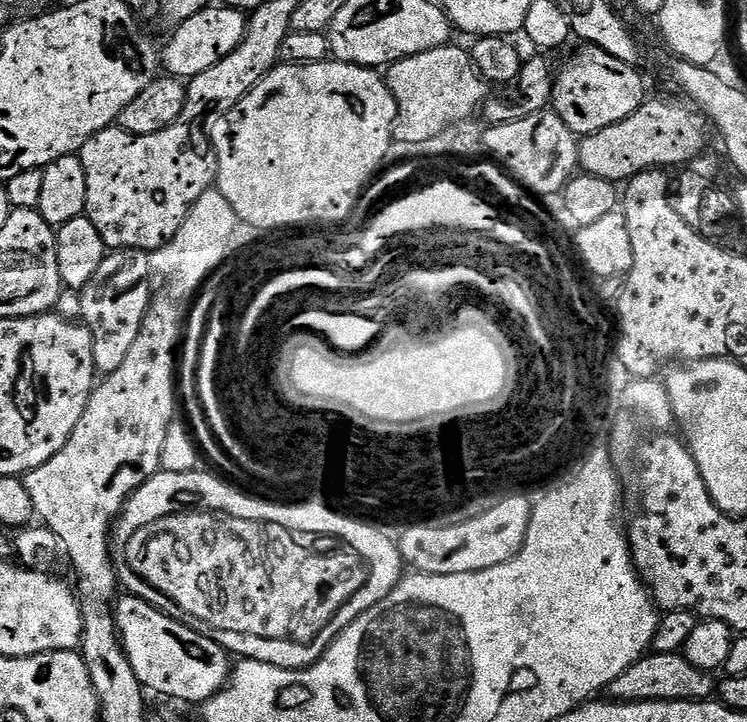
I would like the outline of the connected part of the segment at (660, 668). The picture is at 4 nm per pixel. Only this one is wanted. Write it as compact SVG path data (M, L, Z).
M652 652L641 656L638 662L634 662L614 682L609 684L606 692L613 701L626 704L641 704L642 702L654 702L665 700L666 702L686 702L687 700L707 700L717 691L718 684L713 673L703 672L701 668L695 668L693 664L680 652L662 654Z

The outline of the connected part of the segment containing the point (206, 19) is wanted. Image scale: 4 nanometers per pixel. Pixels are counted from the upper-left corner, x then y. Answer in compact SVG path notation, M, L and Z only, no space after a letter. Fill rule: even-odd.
M209 6L198 14L179 21L172 32L172 37L165 42L158 60L169 77L191 78L210 70L218 61L230 54L244 40L246 16L239 8Z

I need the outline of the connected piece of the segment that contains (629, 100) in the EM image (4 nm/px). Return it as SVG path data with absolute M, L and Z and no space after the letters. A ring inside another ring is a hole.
M585 43L578 48L561 68L555 69L550 108L566 122L573 136L583 138L630 118L644 103L646 93L644 80L633 65L619 61L592 44Z

